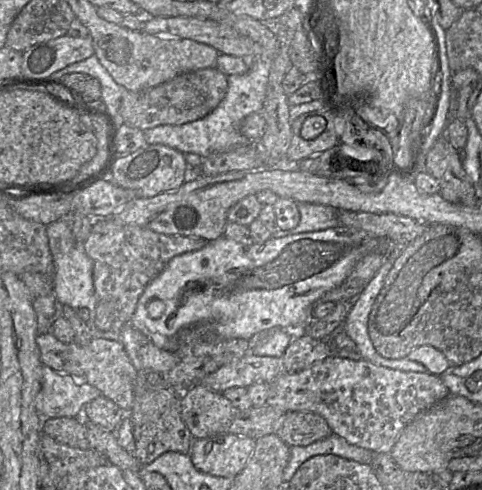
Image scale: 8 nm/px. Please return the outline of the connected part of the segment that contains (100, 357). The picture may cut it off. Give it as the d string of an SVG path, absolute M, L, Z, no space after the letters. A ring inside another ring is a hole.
M51 332L39 334L36 342L45 367L71 375L78 381L96 387L101 395L129 412L134 400L133 389L138 371L132 365L122 343L107 339L92 339L85 345L65 344L56 339Z

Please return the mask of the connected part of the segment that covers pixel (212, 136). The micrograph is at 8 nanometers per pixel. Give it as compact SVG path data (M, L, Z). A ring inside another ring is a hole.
M255 59L249 61L249 69L240 75L226 75L228 89L219 105L202 119L181 125L159 125L143 130L146 141L151 144L163 144L182 153L194 153L202 158L214 153L228 152L247 146L251 140L242 135L239 126L251 113L261 112L267 95L269 73L273 59Z

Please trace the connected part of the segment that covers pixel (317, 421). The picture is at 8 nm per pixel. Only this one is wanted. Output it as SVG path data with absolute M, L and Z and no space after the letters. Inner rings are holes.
M286 412L276 435L288 446L308 446L333 433L327 421L313 412Z

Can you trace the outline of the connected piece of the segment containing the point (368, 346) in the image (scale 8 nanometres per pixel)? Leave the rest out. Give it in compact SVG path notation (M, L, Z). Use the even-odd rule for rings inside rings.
M389 256L362 293L352 302L352 308L344 321L344 330L355 342L357 350L363 357L363 360L369 361L375 365L398 369L404 372L426 373L428 370L423 364L410 360L407 357L401 359L387 359L381 356L374 348L368 334L369 314L381 290L386 275L393 266L395 259L391 257L392 256Z

